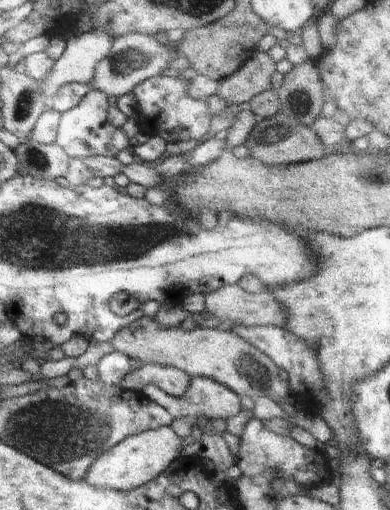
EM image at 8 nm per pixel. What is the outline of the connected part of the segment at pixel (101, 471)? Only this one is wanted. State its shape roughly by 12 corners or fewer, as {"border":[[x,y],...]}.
{"border":[[166,426],[131,435],[95,461],[92,484],[130,491],[185,452]]}

